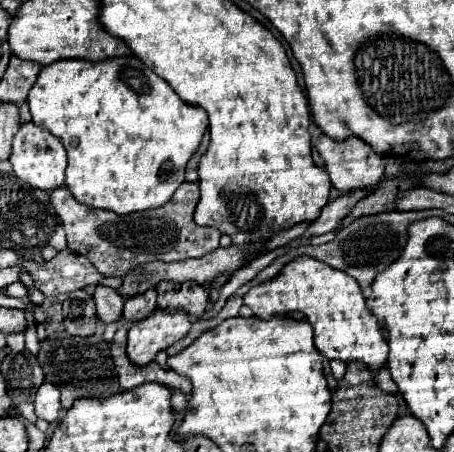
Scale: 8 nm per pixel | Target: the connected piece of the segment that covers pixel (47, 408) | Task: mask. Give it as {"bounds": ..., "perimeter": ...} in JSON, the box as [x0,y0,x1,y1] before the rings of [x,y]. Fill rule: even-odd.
{"bounds":[34,381,60,421],"perimeter":[[[44,381],[44,385],[38,389],[36,397],[34,397],[34,407],[36,407],[36,415],[38,419],[46,419],[46,421],[56,421],[60,415],[60,393],[58,389],[54,389],[52,383]]]}

